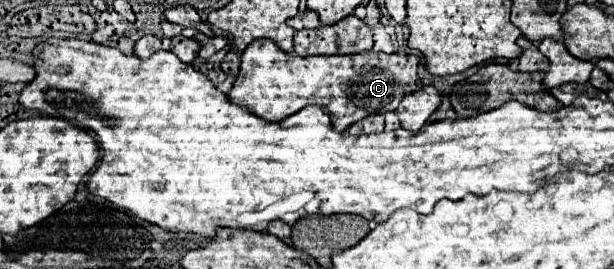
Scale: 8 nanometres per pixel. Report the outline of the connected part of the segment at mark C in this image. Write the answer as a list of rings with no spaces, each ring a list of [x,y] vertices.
[[[254,40],[240,60],[240,74],[228,100],[252,114],[280,122],[290,114],[316,104],[330,118],[338,132],[348,130],[354,122],[370,116],[396,110],[402,96],[418,90],[418,56],[406,54],[384,54],[384,52],[362,52],[346,56],[310,56],[302,58],[292,52],[280,50],[270,40]]]

